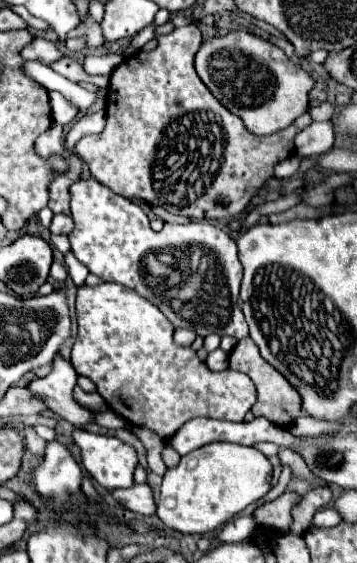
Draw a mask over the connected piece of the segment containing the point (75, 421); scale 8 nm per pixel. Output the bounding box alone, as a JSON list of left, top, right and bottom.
[27,353,93,425]

